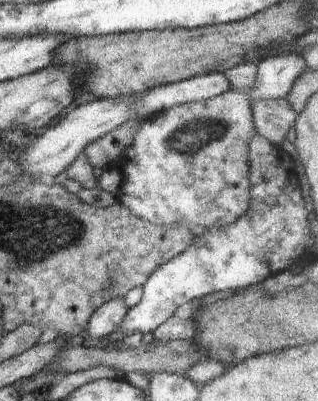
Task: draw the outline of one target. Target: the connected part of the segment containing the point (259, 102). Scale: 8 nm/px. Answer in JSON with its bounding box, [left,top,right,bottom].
[252,98,297,145]

